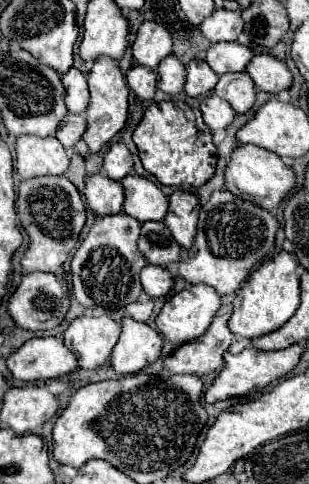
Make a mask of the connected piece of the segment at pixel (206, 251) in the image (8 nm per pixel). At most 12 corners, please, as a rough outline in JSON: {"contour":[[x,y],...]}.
{"contour":[[229,191],[201,205],[177,273],[235,293],[279,221]]}

